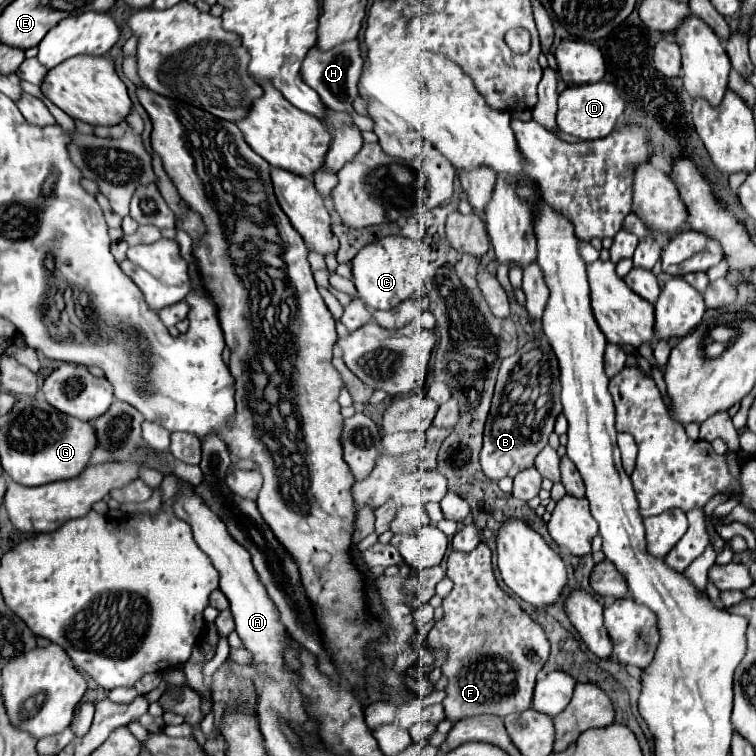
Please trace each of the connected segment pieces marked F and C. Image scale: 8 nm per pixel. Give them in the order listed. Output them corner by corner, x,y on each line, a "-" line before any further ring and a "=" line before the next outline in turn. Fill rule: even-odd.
480,543
470,553
452,551
446,563
448,563
446,575
452,579
454,587
442,603
444,619
434,623
434,627
428,633
428,649
430,651
446,649
448,653
446,661
442,663
442,675
448,679
448,685
444,689
446,697
442,701
446,719
458,721
464,715
470,717
470,715
482,715
482,713
504,717
508,713
528,709
532,705
536,675
544,667
550,653
550,643
544,631
496,583
496,577
492,571
492,551
488,549
486,543
=
388,235
380,241
374,241
366,245
354,259
352,259
352,279
356,285
358,299
366,303
370,311
374,309
392,309
394,305
402,303
404,299
410,299
414,293
418,293
424,287
424,257
428,257
430,245
422,241
412,241
408,237
400,235

